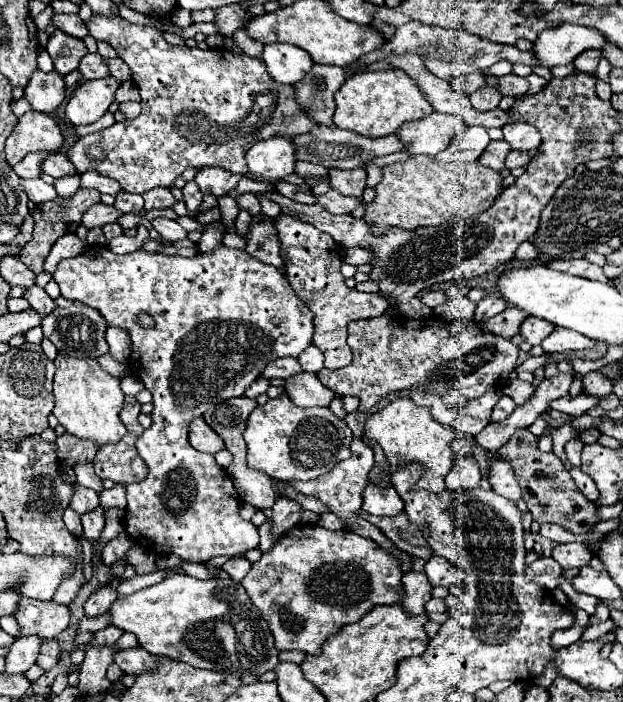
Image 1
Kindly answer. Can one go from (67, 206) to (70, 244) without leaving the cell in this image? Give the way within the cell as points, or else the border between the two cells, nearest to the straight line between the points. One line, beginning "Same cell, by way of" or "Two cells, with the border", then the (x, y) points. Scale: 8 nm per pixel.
Two cells, with the border (44, 270), (45, 259), (51, 252), (55, 241), (67, 233), (75, 232)

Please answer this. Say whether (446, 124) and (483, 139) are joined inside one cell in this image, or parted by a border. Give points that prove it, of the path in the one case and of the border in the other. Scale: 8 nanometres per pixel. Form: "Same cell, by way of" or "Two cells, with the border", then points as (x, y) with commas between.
Two cells, with the border (434, 157), (437, 153), (447, 148), (447, 145), (456, 134), (464, 133), (468, 126)

